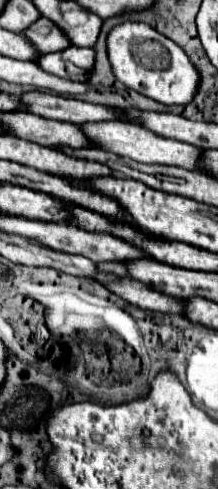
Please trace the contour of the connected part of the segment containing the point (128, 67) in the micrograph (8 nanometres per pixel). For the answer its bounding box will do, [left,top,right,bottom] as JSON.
[108,22,200,106]

